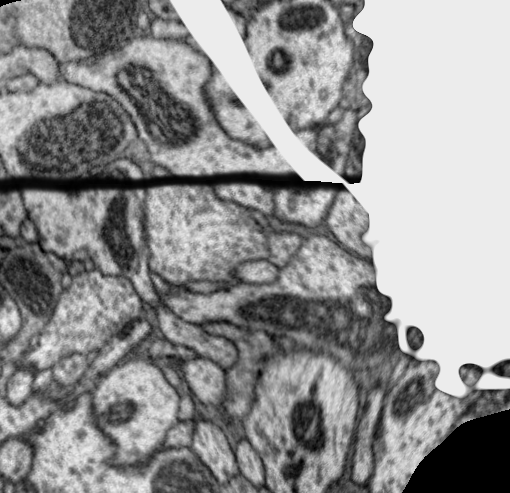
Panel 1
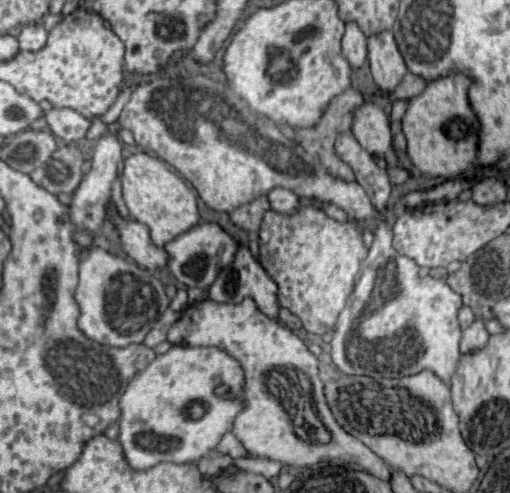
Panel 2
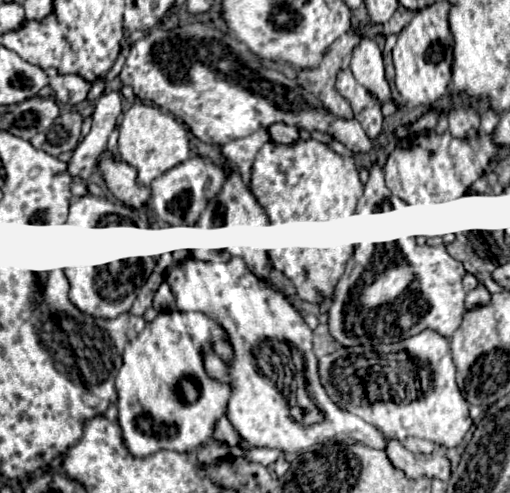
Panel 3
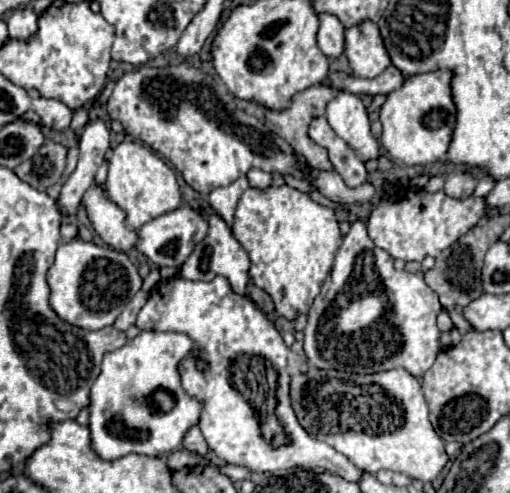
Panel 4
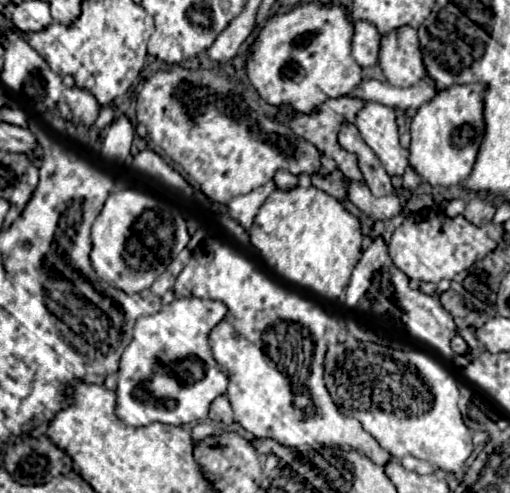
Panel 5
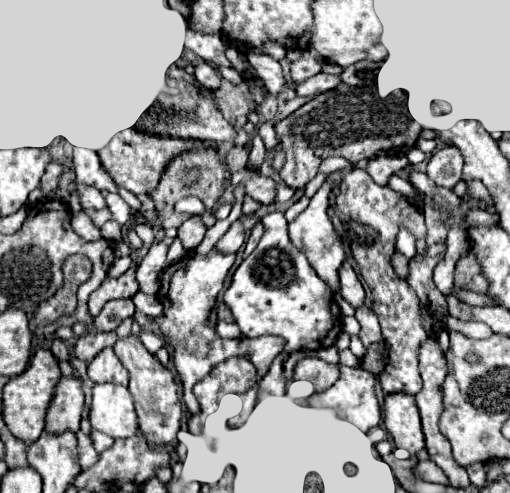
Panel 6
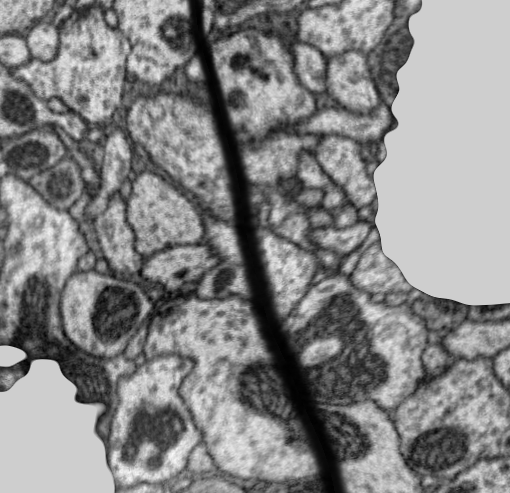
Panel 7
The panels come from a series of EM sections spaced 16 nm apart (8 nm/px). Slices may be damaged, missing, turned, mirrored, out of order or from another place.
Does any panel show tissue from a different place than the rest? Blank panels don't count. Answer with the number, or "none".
6

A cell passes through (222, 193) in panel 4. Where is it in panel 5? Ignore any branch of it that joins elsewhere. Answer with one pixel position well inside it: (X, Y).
(247, 206)

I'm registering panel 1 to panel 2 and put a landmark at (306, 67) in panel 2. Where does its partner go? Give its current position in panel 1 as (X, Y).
(287, 433)

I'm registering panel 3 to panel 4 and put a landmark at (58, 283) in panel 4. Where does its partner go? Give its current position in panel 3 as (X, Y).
(75, 275)

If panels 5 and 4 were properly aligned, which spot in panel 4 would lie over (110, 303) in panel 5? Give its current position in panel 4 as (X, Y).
(75, 340)

